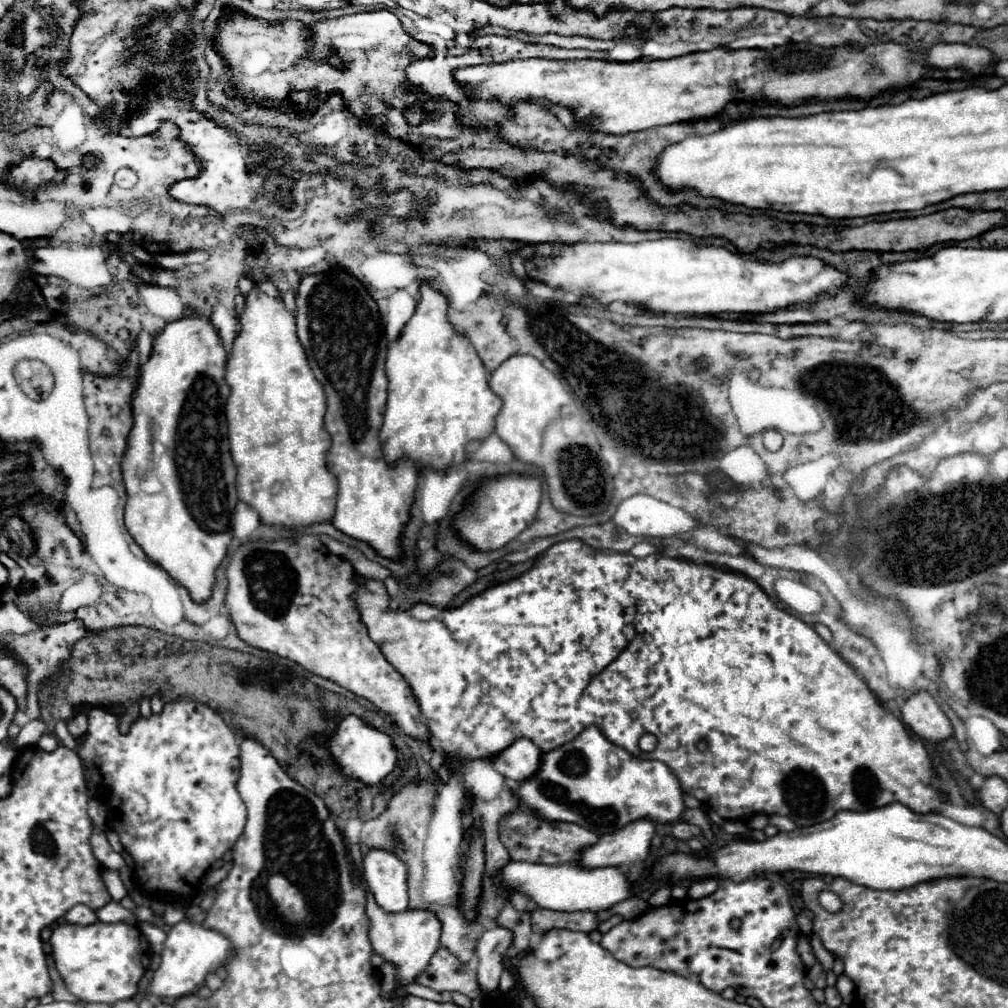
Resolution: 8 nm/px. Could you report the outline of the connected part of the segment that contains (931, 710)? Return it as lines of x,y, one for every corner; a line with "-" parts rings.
925,691
911,695
905,701
901,713
903,713
903,723
919,739
943,743
953,737
953,727
951,727
947,715
941,711
937,701

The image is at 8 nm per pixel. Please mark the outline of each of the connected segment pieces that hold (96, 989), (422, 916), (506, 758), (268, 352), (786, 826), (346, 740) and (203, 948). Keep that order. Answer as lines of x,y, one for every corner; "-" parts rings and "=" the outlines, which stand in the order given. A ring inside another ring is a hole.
93,923
87,927
81,925
59,925
53,929
51,935
51,947
53,947
53,961
57,965
57,971
61,973
67,989
85,1003
115,1003
121,999
131,999
137,993
137,985
141,977
149,969
149,959
151,959
151,949
145,939
145,935
139,931
137,925
127,925
127,923
=
367,891
367,917
371,921
369,939
373,951
379,953
385,961
397,965
397,981
411,983
415,977
427,967
433,953
439,949
439,935
441,935
441,921
431,911
403,911
403,913
385,913
377,907
373,895
=
517,739
513,747
507,747
491,761
493,769
499,771
503,777
523,783
531,779
541,767
543,751
531,739
=
253,287
249,291
249,295
245,297
245,307
241,311
239,321
241,321
241,333
233,343
233,353
231,353
229,361
227,361
227,377
225,377
229,387
231,387
231,395
229,395
227,405
225,405
225,415
227,415
227,427
229,427
231,457
233,457
235,467
239,469
239,473
237,473
239,501
243,501
251,509
255,509
259,513
261,523
267,523
267,525
283,525
287,529
303,529
303,527
309,527
309,525
315,525
315,523
331,521
333,515
335,515
337,479
327,471
327,463
325,463
327,451
331,447
331,437
329,437
329,433
325,431
325,425
323,425
323,417
325,417
325,411
327,411
325,393
323,393
321,383
317,383
317,379
315,379
315,375
313,375
313,371
311,371
311,367
309,367
309,363
305,359
305,349
301,347
301,343
297,339
295,315
285,309
285,305
283,305
283,301
279,297
271,297
271,295
263,293
259,287
=
771,815
769,817
769,823
775,825
779,831
795,831
797,829
795,821
789,819
789,817
783,817
783,815
=
349,715
349,719
341,719
341,727
337,727
337,743
333,743
333,735
327,739
329,751
337,751
337,763
341,763
343,775
359,779
367,785
377,785
383,781
395,767
397,755
395,747
389,735
369,727
367,723
361,723
355,715
=
181,921
181,923
173,925
167,933
165,947
163,947
163,961
161,961
159,969
153,973
153,977
145,989
145,995
167,999
167,1001
179,999
183,995
191,995
205,983
207,973
225,965
225,959
229,955
233,955
233,949
231,949
229,939
225,939
225,935
205,929
199,923

